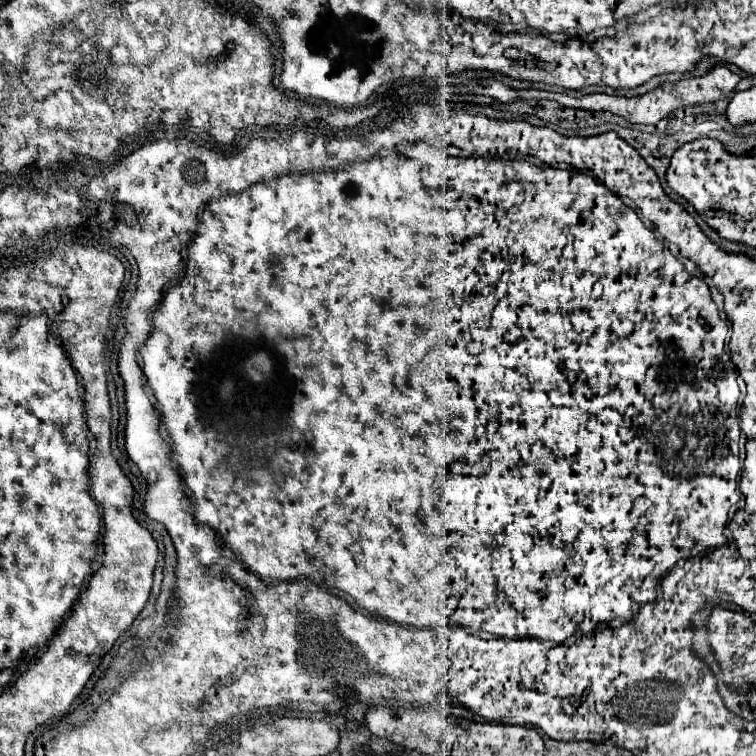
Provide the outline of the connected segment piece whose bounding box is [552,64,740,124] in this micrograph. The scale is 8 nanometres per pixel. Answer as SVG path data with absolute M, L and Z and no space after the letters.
M716 64L708 74L698 76L698 78L684 78L678 82L666 82L654 90L650 90L644 96L634 96L634 98L626 98L626 96L608 96L604 92L594 92L594 94L586 94L580 98L572 98L566 94L552 94L552 100L560 102L566 108L582 108L582 110L608 110L612 114L618 114L622 118L626 118L632 124L656 124L658 120L666 118L668 114L672 114L674 110L678 110L680 106L688 106L688 104L708 104L708 102L716 102L720 98L726 98L732 94L732 90L736 88L736 84L740 82L740 76L730 72L726 66Z

